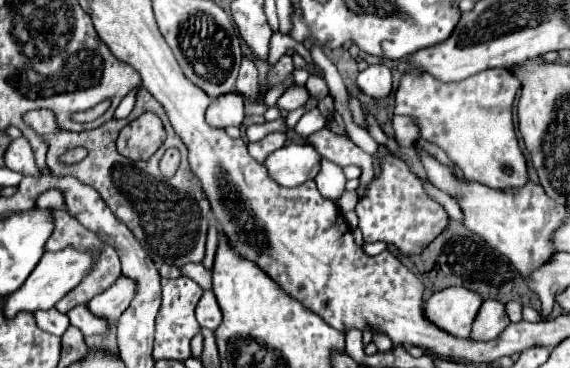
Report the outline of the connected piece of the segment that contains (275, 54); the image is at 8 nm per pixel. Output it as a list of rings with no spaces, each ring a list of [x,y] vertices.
[[[275,33],[275,35],[271,37],[271,51],[269,51],[267,63],[273,67],[289,49],[297,51],[311,67],[319,68],[313,61],[311,55],[309,55],[309,51],[307,51],[303,43],[297,43],[293,37],[283,35],[283,33]]]

